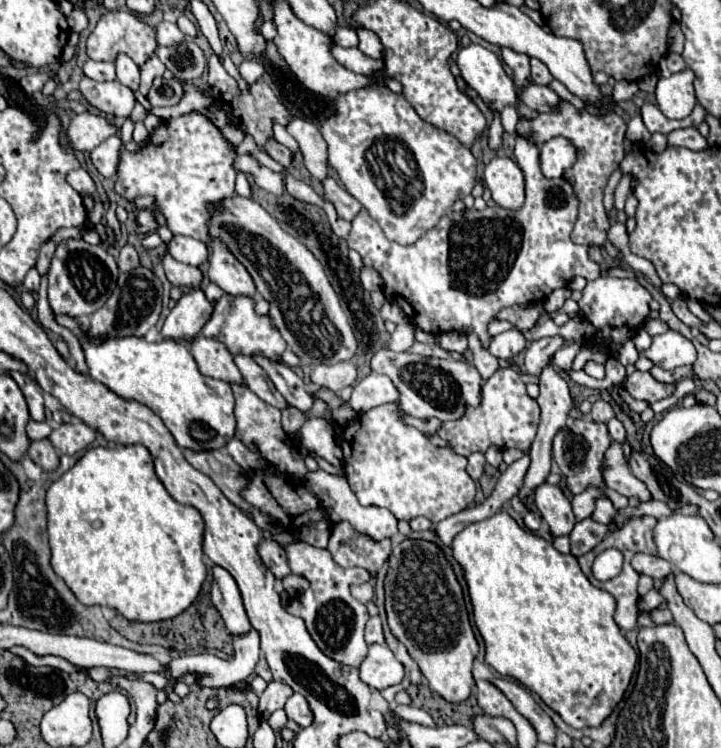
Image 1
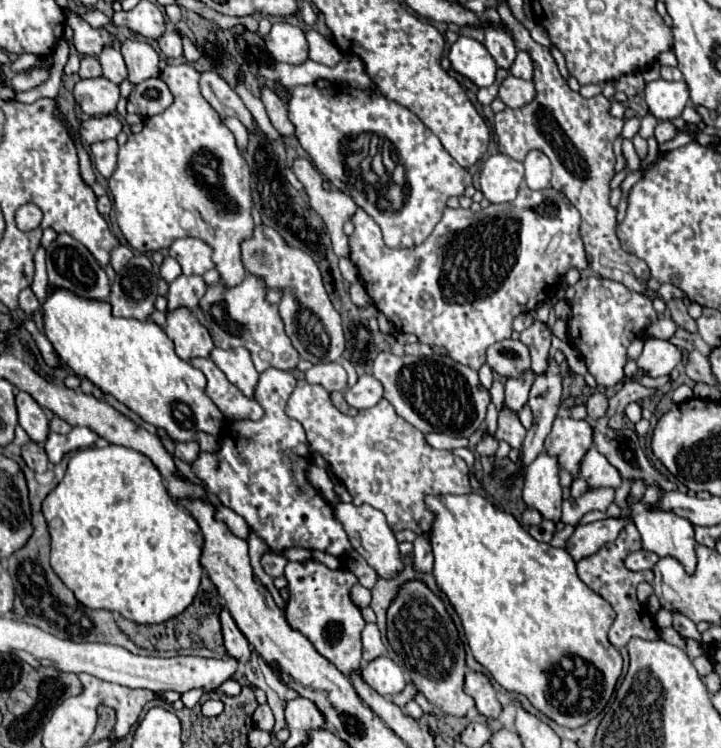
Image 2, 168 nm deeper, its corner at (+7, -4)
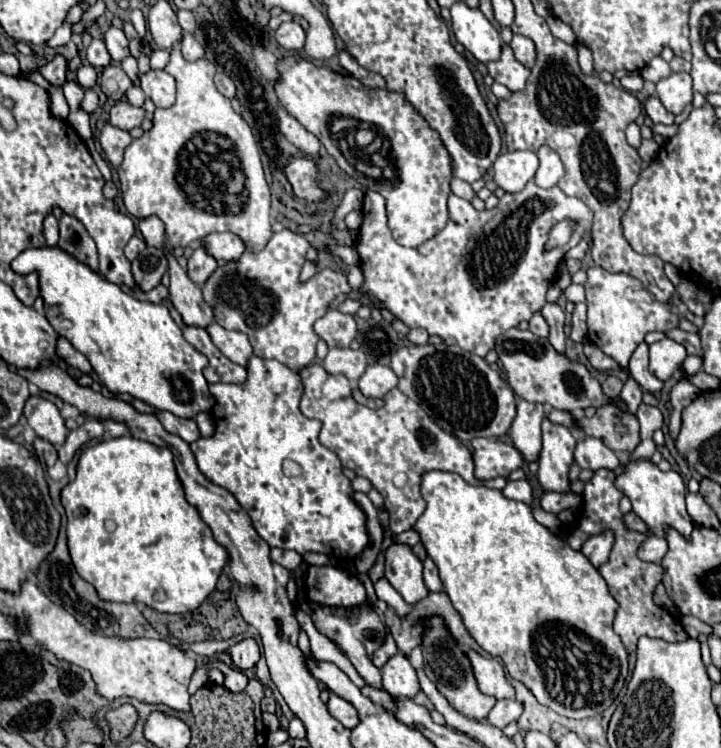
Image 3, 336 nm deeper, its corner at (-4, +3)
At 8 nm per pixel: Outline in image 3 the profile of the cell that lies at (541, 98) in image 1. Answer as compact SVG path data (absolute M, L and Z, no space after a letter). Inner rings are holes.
M502 44L502 54L500 54L500 60L494 60L492 64L486 64L488 66L488 74L504 84L508 90L512 92L520 92L524 90L526 86L526 80L530 76L530 70L526 66L522 66L516 58L514 58L514 52L510 48L510 44Z

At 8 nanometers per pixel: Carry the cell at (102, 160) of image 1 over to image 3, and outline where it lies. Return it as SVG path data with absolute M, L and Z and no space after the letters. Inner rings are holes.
M106 124L102 128L100 144L102 144L102 150L104 150L108 162L114 168L118 168L122 164L122 154L130 146L130 142L132 142L132 136L126 130L120 130L120 128L112 126L112 124Z

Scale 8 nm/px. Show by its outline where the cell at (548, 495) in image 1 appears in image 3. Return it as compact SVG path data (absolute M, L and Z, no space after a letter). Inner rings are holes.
M548 418L542 422L542 454L538 480L546 492L568 492L568 468L574 462L576 436L570 428L552 424Z

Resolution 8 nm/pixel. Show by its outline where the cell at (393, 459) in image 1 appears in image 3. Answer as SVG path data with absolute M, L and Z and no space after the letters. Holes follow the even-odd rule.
M310 364L300 370L304 396L300 410L306 418L318 418L322 422L320 442L336 452L344 468L352 468L358 476L364 476L384 496L388 508L388 528L394 534L406 532L422 516L426 502L420 496L420 478L428 470L444 470L460 474L468 484L484 484L488 488L502 490L510 480L494 478L480 482L474 478L474 462L470 450L452 434L446 434L430 416L398 388L384 396L384 406L378 410L366 408L352 398L352 386L346 376L328 374L322 364Z

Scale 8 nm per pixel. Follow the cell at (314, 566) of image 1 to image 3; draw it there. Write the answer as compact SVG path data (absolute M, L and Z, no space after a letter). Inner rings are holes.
M310 566L306 576L308 600L322 606L352 608L366 602L364 584L342 568Z

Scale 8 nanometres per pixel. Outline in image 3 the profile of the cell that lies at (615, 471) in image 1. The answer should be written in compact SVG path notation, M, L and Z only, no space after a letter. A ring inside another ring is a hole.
M582 438L576 444L574 450L574 460L580 468L586 468L586 458L588 458L588 468L590 470L600 470L600 468L608 468L608 470L618 470L620 468L620 460L616 458L616 454L608 448L600 439Z

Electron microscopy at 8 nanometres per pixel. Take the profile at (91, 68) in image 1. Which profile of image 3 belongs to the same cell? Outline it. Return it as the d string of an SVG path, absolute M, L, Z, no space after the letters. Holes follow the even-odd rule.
M92 38L90 46L86 50L86 58L88 58L88 62L92 66L102 66L102 68L112 62L112 58L110 58L110 54L108 54L106 44L104 44L102 38Z

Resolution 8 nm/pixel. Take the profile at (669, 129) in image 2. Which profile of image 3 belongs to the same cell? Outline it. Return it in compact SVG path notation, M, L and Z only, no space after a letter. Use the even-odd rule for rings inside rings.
M656 96L646 98L644 110L646 110L646 116L648 116L654 124L674 124L674 114L670 114Z

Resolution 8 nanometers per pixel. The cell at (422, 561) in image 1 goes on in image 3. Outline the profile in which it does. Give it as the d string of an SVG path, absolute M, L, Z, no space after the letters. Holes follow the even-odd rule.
M430 618L426 622L426 636L424 636L424 642L422 642L422 650L424 650L424 658L426 658L426 664L424 664L424 670L426 670L426 676L436 684L436 688L446 696L446 700L450 702L450 706L454 710L458 710L460 714L472 718L472 720L486 720L488 712L492 710L492 706L496 704L496 698L492 696L486 696L478 690L476 686L476 678L472 674L472 666L470 666L470 660L466 658L466 654L456 646L454 638L450 638L442 618Z

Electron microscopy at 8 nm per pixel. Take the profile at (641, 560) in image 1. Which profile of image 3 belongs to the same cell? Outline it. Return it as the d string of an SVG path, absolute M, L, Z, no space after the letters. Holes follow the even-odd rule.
M646 536L646 540L638 548L638 558L644 562L660 562L668 550L668 542L664 536Z

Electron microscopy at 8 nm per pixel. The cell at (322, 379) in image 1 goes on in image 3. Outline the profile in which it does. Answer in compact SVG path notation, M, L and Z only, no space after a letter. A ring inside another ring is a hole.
M332 348L322 360L322 366L330 374L344 374L350 380L358 380L366 370L366 356L352 348Z

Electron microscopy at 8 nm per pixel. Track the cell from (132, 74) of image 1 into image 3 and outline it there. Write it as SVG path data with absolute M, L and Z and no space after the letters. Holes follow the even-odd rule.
M110 26L104 34L104 42L108 46L108 52L112 56L114 62L122 62L130 50L128 50L128 38L124 36L122 28L116 28L116 26Z

